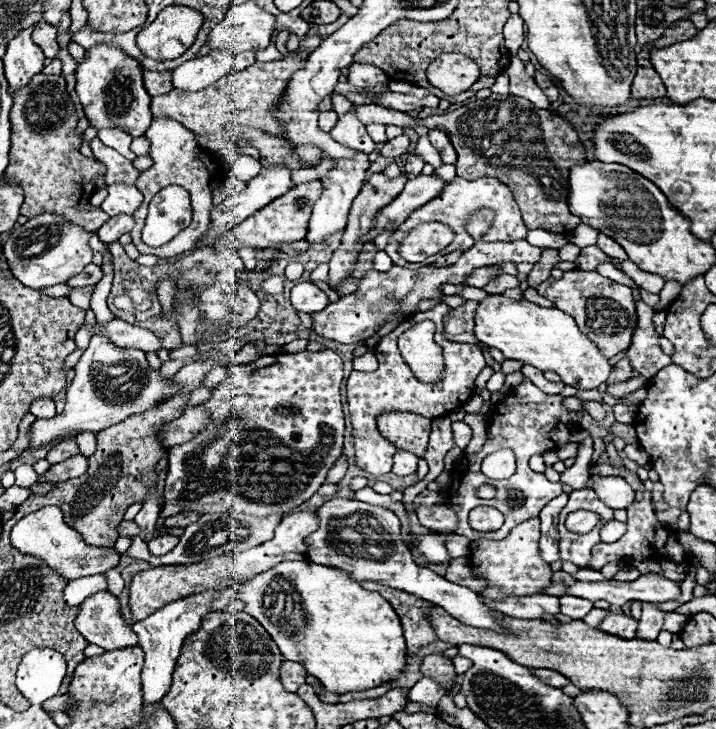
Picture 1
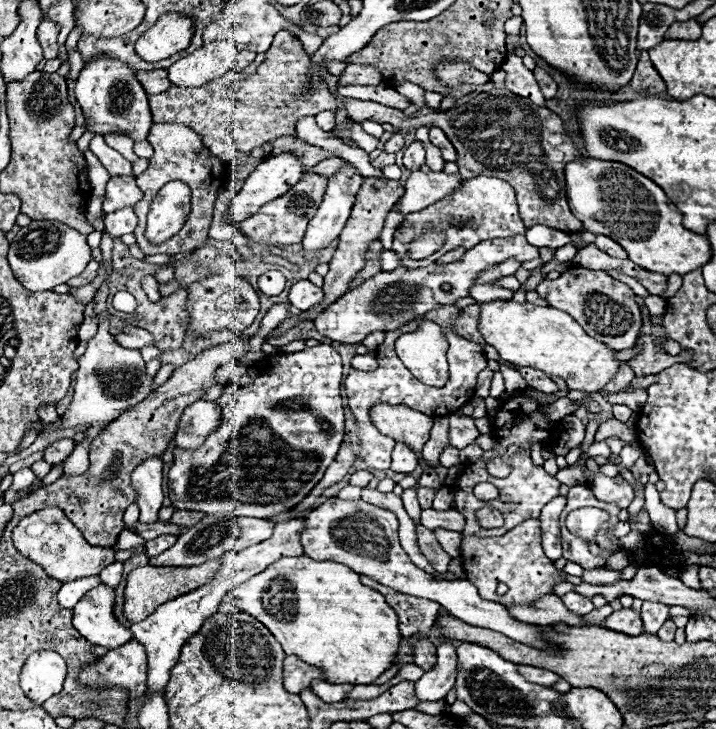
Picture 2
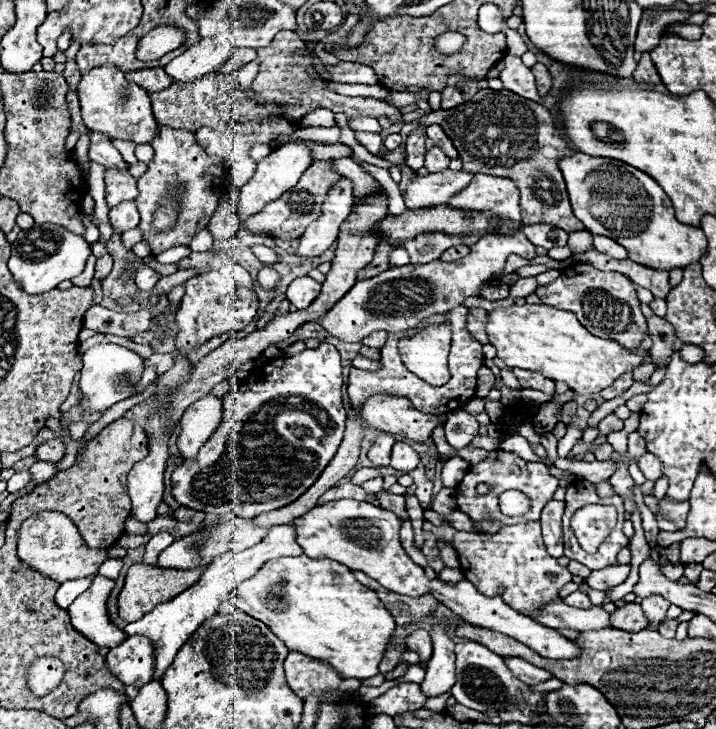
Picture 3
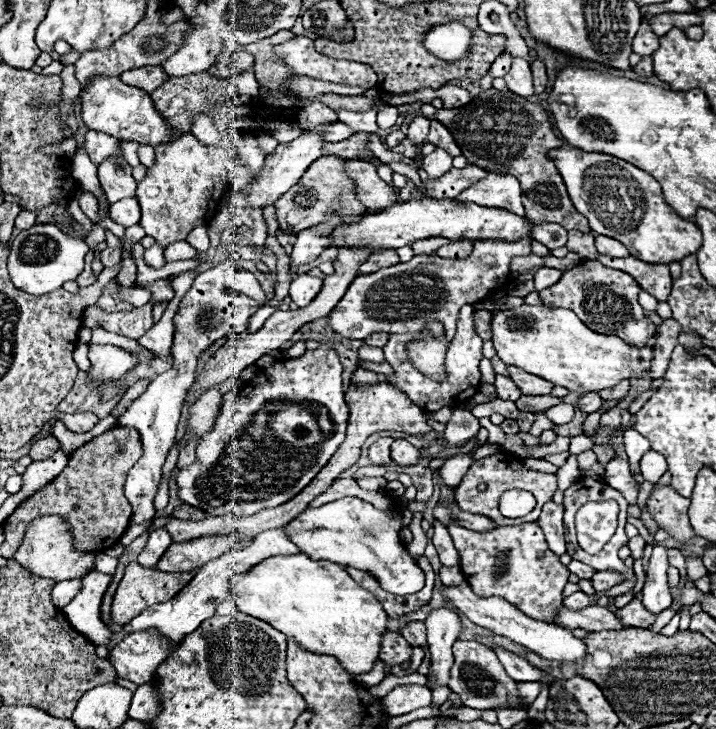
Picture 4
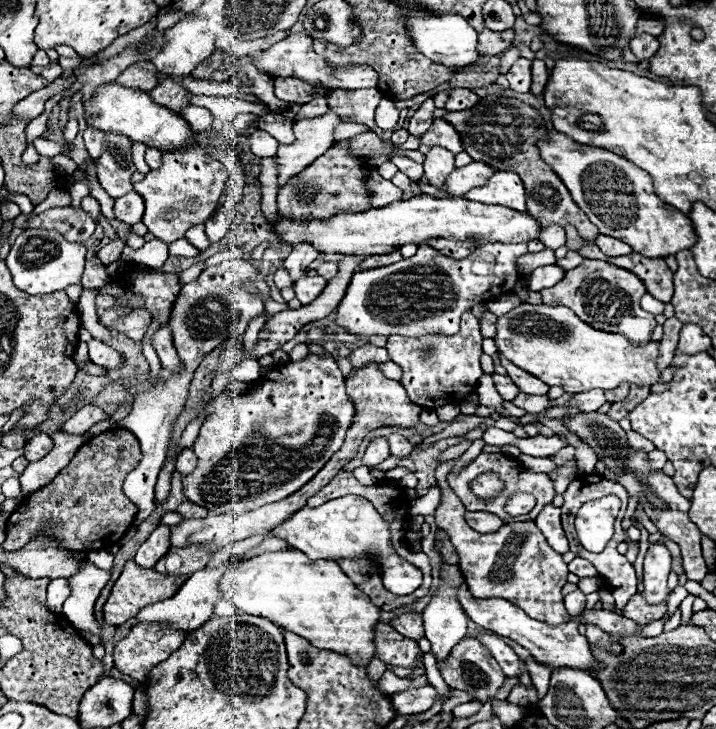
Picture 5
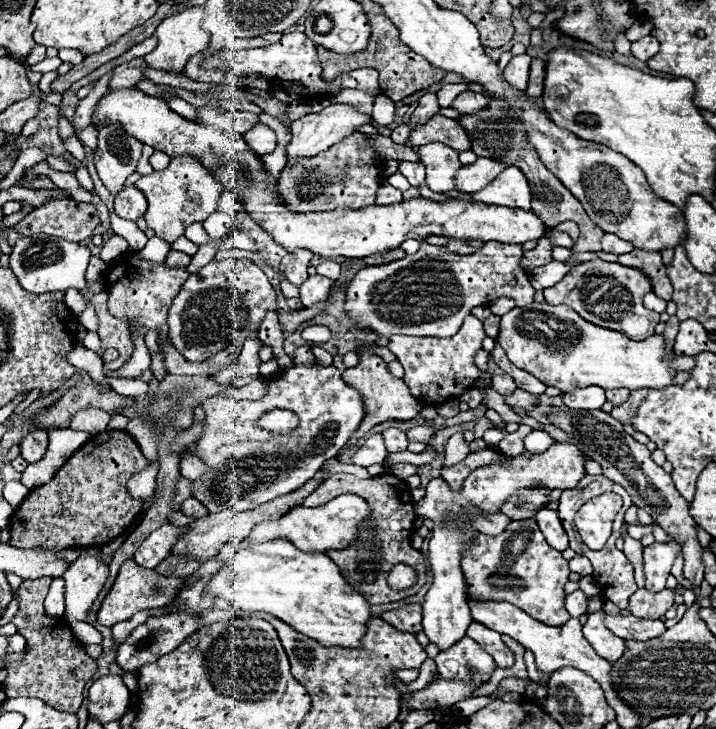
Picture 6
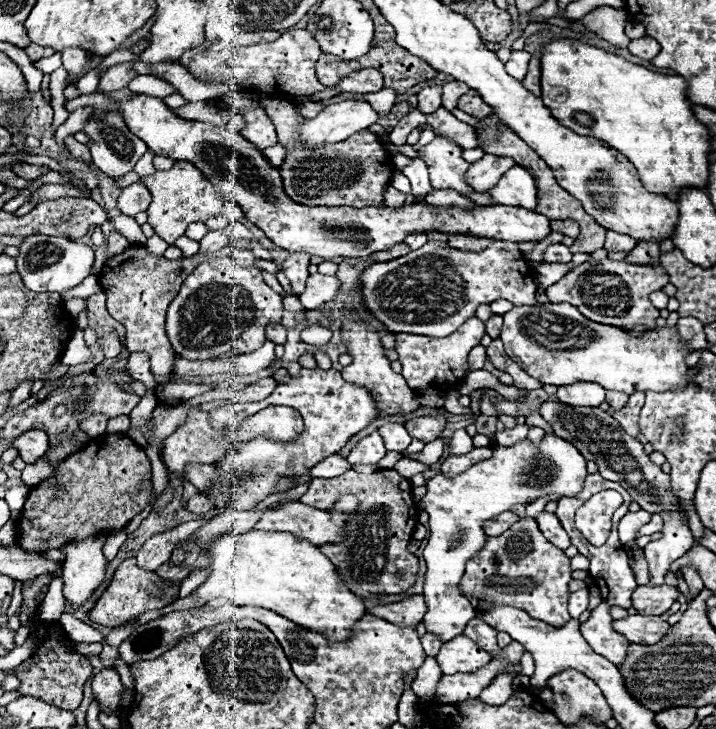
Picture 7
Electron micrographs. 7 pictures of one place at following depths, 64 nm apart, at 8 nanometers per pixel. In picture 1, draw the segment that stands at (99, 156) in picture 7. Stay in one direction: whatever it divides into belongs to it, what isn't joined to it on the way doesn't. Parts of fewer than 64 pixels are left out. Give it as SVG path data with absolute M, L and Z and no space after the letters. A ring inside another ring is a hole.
M108 186L108 196L102 202L102 210L108 216L120 216L120 214L130 214L140 208L142 204L142 192L136 190L134 186Z

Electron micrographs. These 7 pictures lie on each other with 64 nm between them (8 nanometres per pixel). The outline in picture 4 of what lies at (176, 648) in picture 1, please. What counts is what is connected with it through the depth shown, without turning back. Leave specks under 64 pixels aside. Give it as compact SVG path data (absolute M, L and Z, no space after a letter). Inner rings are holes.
M284 528L266 530L266 532L258 534L248 548L244 548L244 550L230 550L228 554L218 556L218 558L210 560L208 564L204 564L198 570L198 574L192 578L192 582L188 586L184 586L172 600L150 606L140 616L136 616L132 622L128 622L124 626L124 630L128 634L136 632L136 630L156 630L160 636L168 638L172 644L178 646L204 620L208 620L208 618L214 616L216 606L222 600L228 598L228 588L230 588L232 580L238 580L240 576L244 576L254 564L258 564L258 560L266 560L266 556L284 556L284 554L290 554L290 552L300 552L300 550L290 540L290 536L284 532Z

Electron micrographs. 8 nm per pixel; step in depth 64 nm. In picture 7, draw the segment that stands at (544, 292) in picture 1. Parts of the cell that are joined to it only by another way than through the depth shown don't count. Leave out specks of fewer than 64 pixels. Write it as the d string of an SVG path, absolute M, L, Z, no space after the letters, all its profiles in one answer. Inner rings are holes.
M592 260L570 270L562 280L546 288L546 296L552 304L568 302L576 306L586 318L602 324L614 324L628 332L646 332L656 328L658 310L650 304L648 294L668 284L668 276L662 266L626 264L624 260Z

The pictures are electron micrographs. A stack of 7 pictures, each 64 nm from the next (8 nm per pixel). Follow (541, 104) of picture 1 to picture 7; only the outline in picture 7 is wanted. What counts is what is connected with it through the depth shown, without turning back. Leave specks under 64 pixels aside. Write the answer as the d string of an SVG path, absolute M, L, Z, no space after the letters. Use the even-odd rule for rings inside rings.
M524 50L522 52L512 52L510 60L506 62L506 72L522 82L524 76L526 76L528 62L530 62L530 54L528 52L524 52Z

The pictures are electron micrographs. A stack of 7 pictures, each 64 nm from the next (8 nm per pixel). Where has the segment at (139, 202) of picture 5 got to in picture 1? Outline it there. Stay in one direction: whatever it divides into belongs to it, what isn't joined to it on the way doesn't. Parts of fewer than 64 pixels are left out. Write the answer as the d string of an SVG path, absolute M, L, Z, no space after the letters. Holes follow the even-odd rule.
M114 216L114 218L110 218L108 222L104 222L100 228L98 228L98 238L100 238L100 242L104 242L104 244L112 244L112 242L116 242L122 234L126 234L126 232L130 232L132 230L132 226L134 226L134 218L132 216Z

